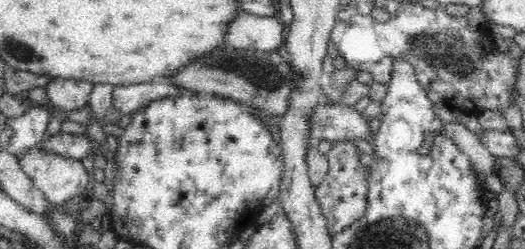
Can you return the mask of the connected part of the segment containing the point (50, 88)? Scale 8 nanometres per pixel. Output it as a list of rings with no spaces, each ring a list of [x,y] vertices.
[[[53,78],[46,84],[45,89],[53,107],[73,110],[87,106],[87,101],[93,91],[93,84],[71,78]]]

